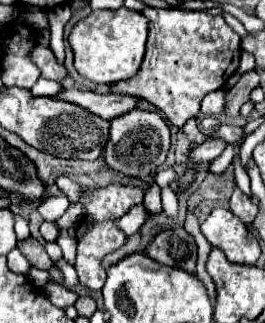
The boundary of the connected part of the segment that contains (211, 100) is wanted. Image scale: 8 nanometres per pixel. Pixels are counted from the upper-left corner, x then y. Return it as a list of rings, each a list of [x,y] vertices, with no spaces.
[[[220,88],[218,92],[208,94],[208,96],[202,100],[202,114],[204,114],[204,116],[222,114],[224,108],[226,108],[226,94],[228,94],[228,88]]]

